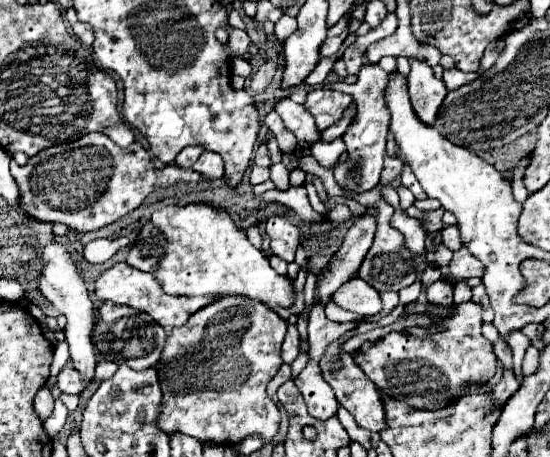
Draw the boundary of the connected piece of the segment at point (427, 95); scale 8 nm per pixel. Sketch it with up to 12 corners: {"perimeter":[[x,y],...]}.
{"perimeter":[[409,57],[411,105],[433,125],[447,87],[425,59]]}

